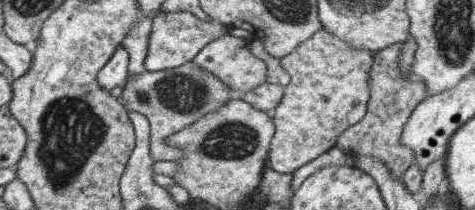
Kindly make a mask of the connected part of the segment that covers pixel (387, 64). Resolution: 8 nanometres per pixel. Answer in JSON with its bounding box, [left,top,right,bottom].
[336,42,428,179]

